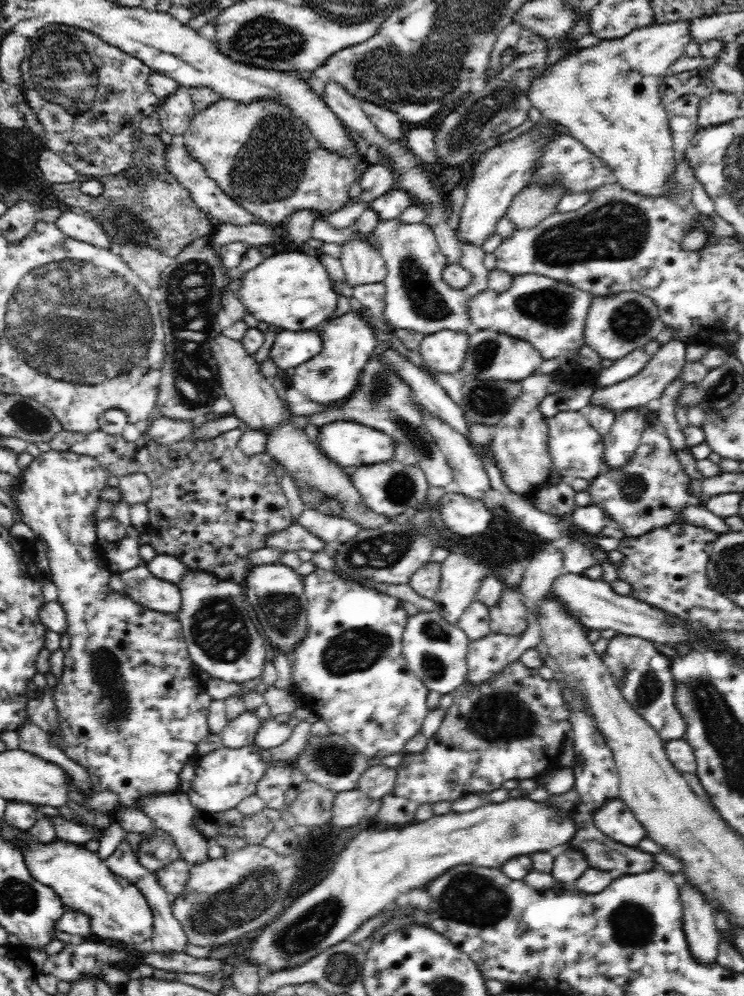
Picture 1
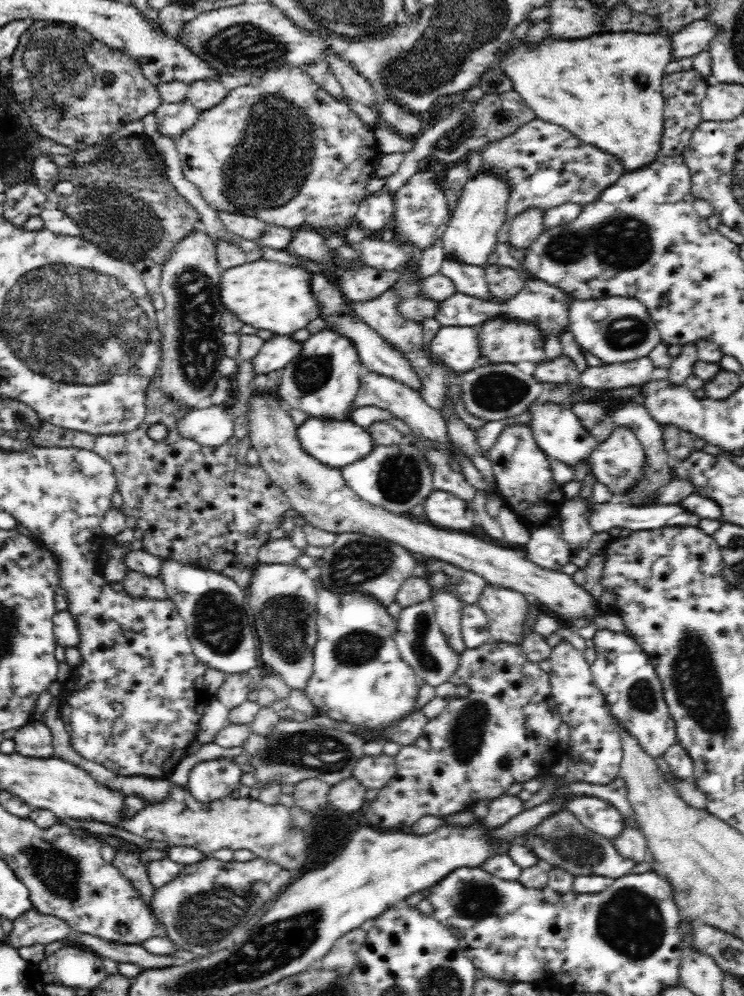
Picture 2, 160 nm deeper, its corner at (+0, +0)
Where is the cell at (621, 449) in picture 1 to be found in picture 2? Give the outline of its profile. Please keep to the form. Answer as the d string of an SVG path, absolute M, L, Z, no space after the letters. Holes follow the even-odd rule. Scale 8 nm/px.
M616 426L614 432L604 442L594 447L587 462L595 481L608 487L613 495L629 493L642 480L646 480L645 464L647 462L644 447L628 427Z

